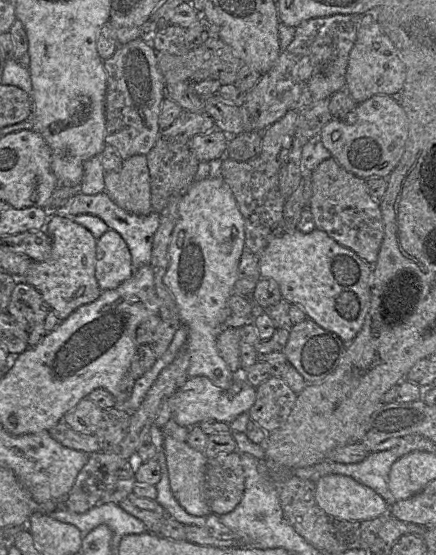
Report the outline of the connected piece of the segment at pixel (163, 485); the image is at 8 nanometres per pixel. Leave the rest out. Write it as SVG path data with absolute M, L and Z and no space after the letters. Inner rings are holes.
M160 451L156 458L161 466L161 479L155 485L158 503L164 507L169 516L185 525L206 526L206 521L210 518L215 518L217 515L210 513L209 515L198 516L187 511L172 492L165 454Z

